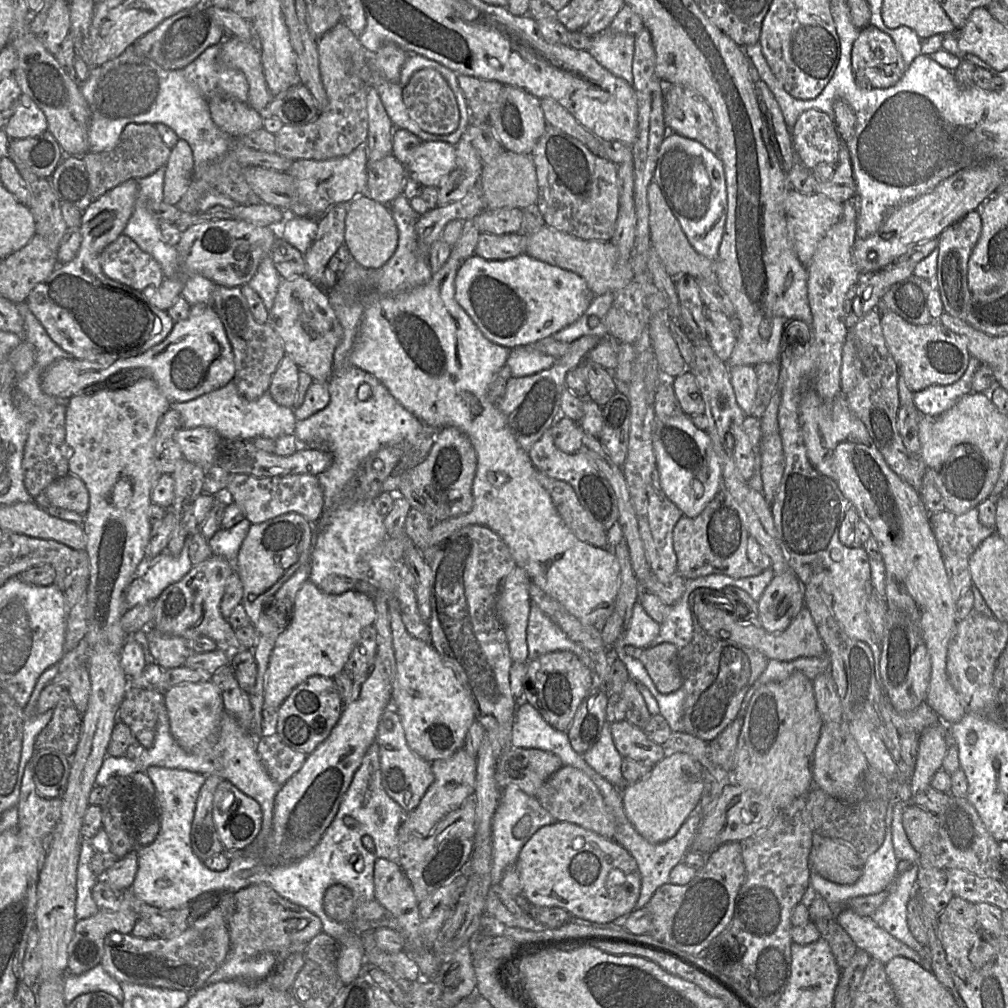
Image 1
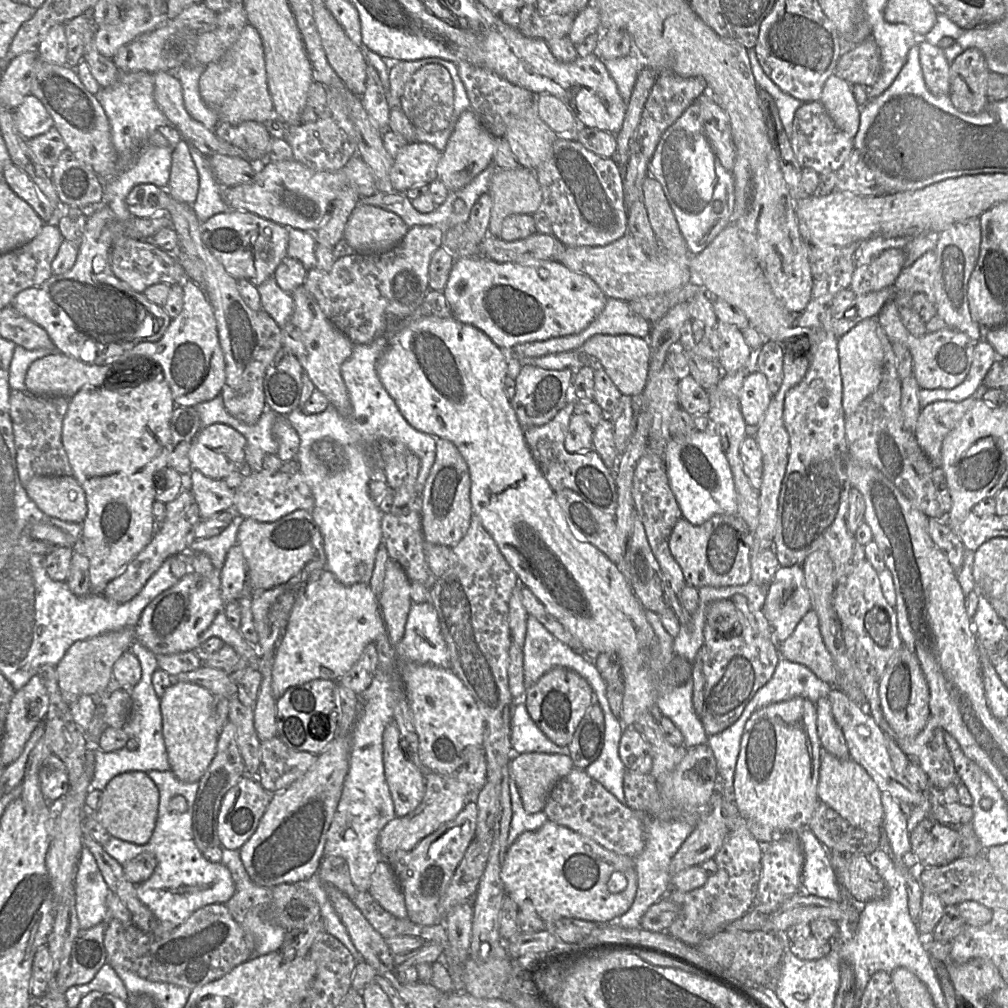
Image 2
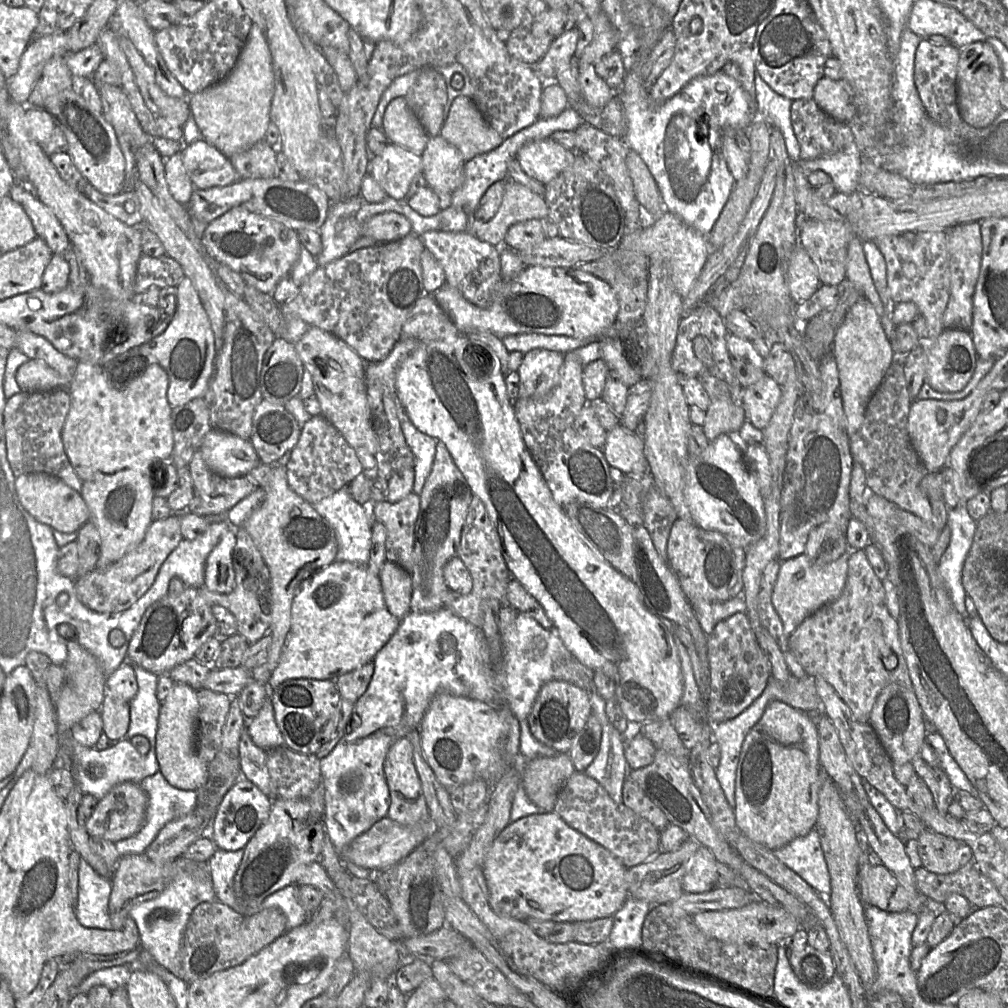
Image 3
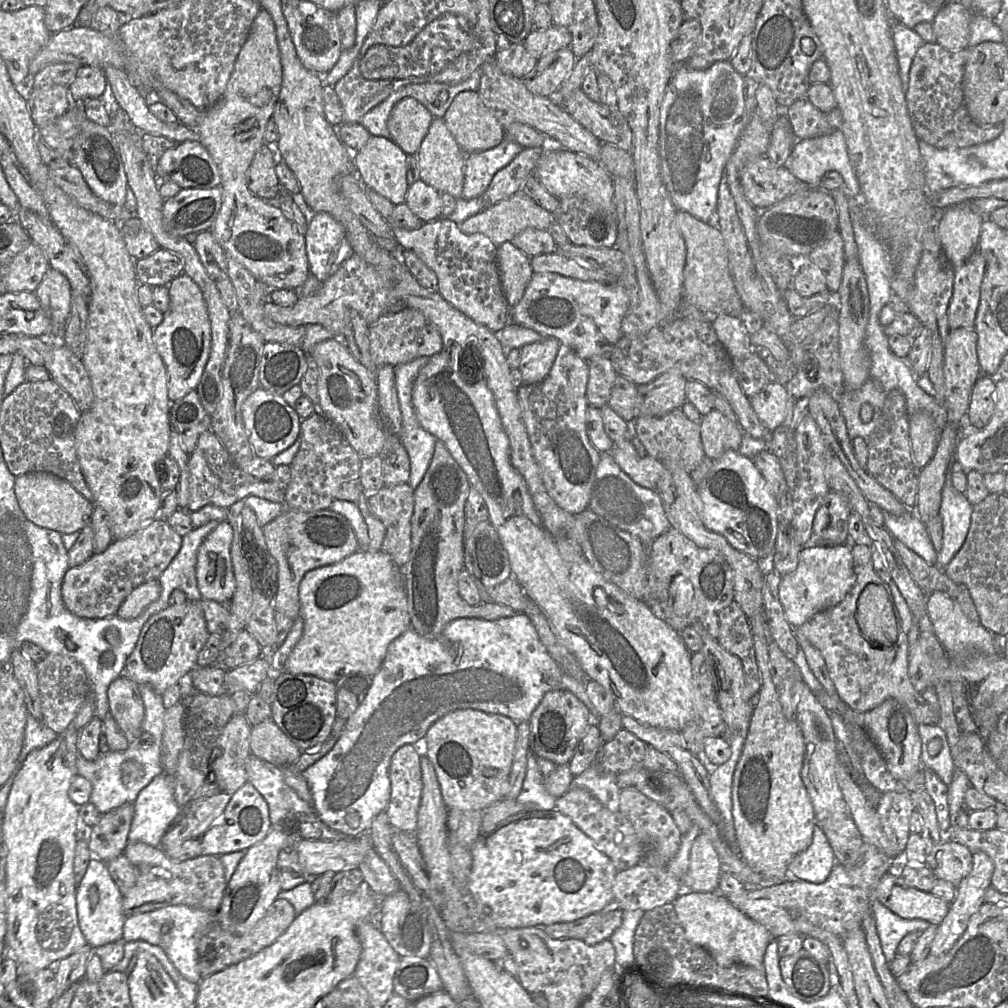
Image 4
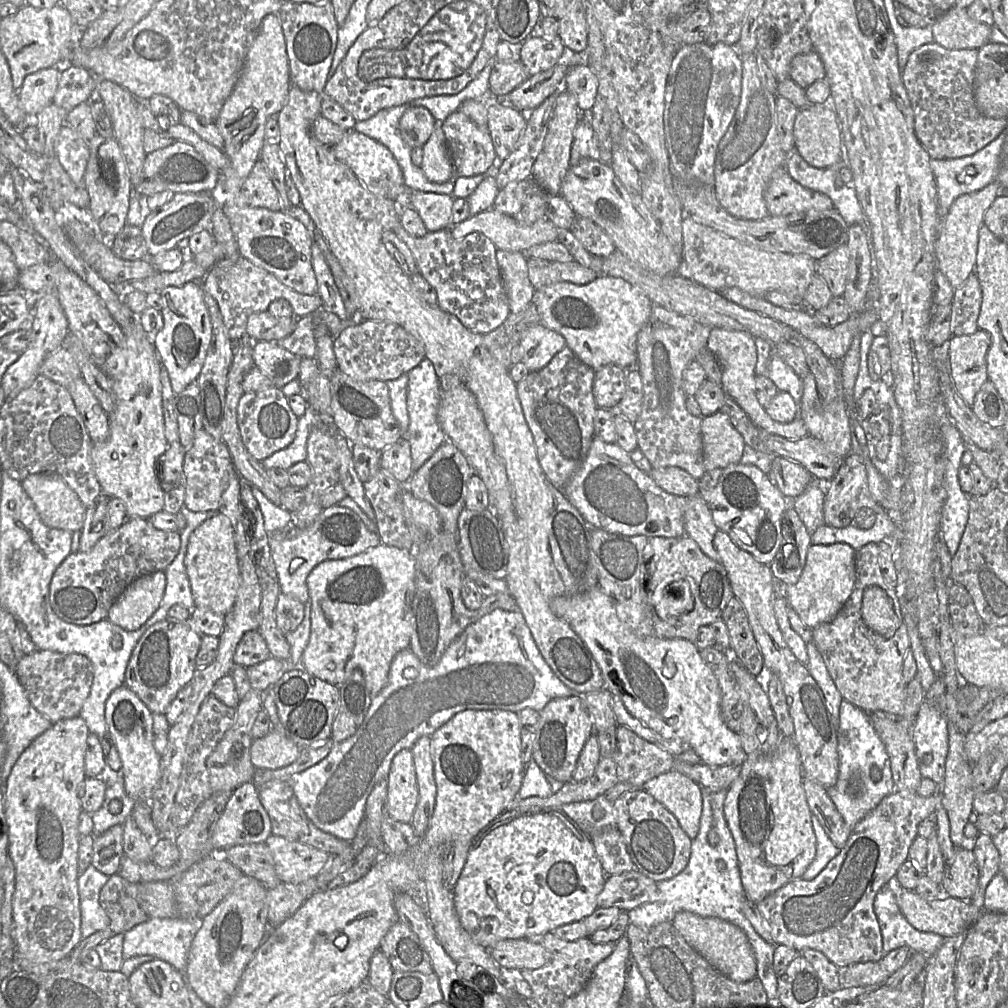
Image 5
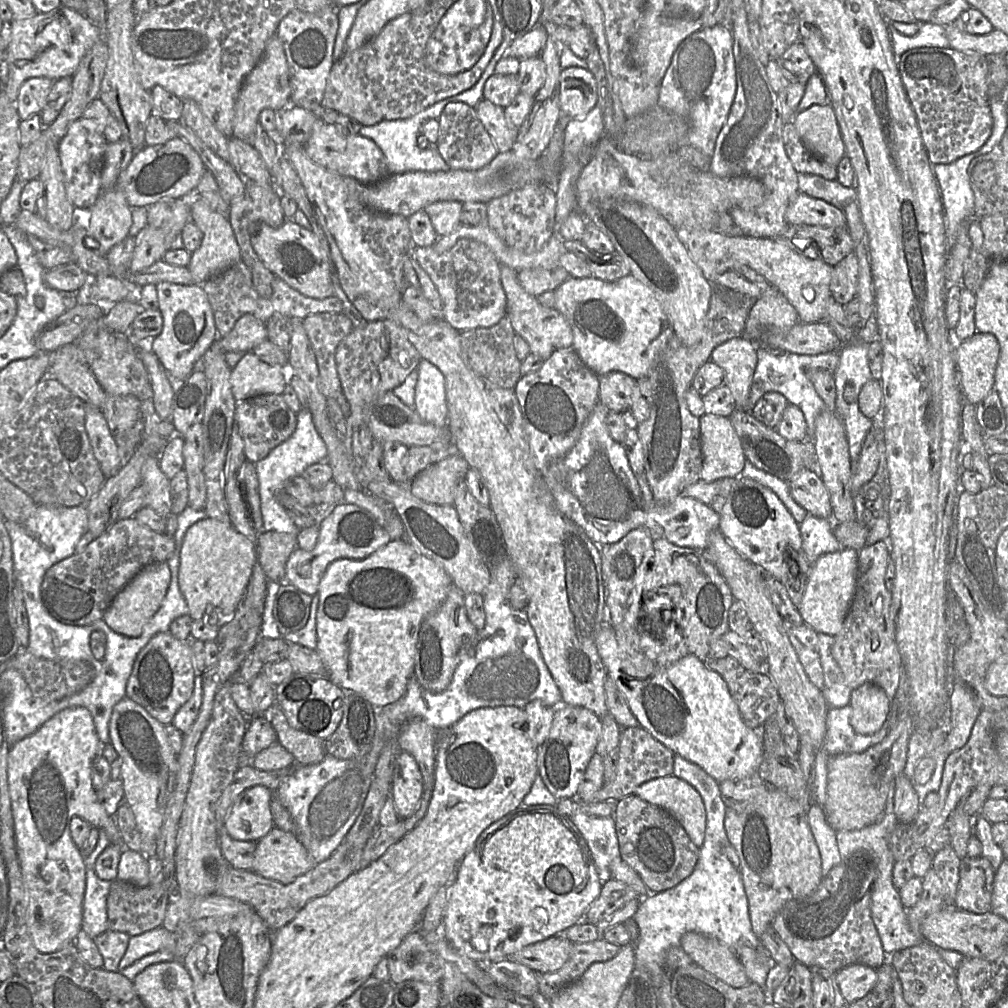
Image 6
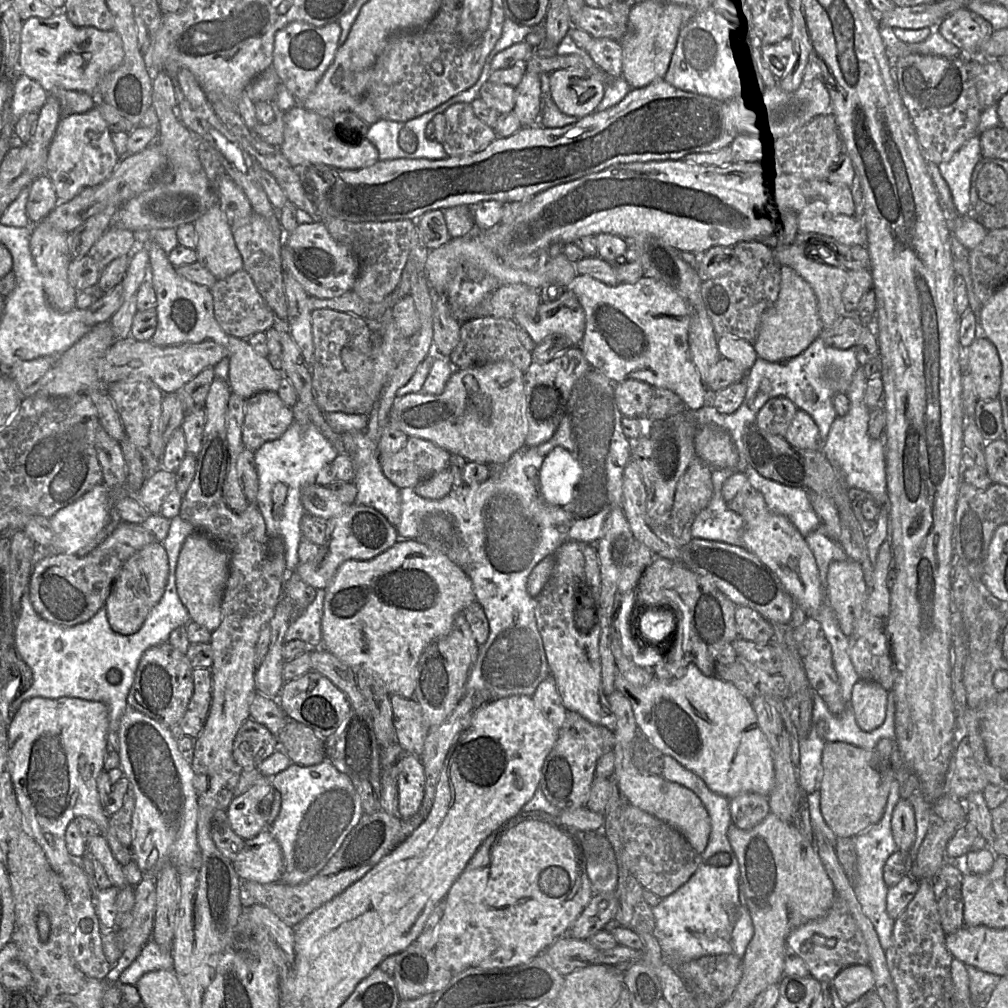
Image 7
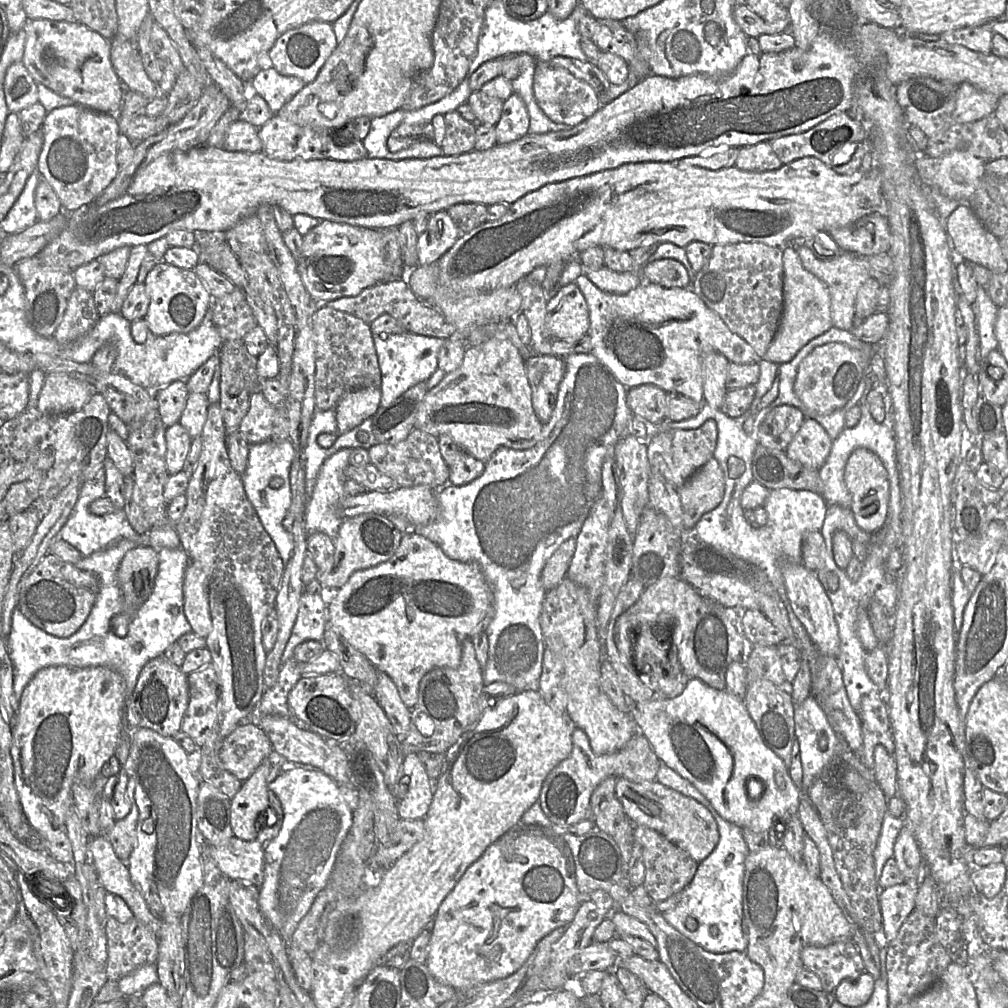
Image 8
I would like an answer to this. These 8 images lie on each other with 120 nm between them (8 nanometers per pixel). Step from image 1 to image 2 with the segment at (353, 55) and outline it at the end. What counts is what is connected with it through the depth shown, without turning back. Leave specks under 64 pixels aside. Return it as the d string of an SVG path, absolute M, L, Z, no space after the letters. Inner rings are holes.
M327 93L327 105L324 113L314 123L300 124L287 128L285 138L290 145L293 160L317 172L335 172L343 168L351 158L357 155L357 137L354 126L341 105Z

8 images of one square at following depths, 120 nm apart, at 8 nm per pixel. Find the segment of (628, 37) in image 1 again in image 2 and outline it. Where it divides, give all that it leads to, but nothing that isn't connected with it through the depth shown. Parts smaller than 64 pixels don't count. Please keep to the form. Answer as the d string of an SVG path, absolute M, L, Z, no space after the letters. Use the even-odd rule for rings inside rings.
M636 52L621 58L605 60L603 64L617 85L620 96L628 104L642 68L642 60Z

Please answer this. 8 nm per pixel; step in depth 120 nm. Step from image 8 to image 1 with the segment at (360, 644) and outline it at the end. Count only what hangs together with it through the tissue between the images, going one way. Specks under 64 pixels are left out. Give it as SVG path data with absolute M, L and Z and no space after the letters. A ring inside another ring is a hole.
M310 580L298 590L292 619L276 639L265 673L263 709L277 711L292 690L314 675L334 678L344 671L346 662L366 626L374 624L373 598L359 591L326 594Z

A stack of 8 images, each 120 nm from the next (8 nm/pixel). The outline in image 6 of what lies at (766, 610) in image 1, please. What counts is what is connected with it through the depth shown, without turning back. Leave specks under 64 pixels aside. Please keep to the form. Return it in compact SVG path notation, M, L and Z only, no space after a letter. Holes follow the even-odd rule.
M844 548L824 554L811 566L798 611L804 623L817 633L835 636L841 631L856 589L858 554L855 549Z

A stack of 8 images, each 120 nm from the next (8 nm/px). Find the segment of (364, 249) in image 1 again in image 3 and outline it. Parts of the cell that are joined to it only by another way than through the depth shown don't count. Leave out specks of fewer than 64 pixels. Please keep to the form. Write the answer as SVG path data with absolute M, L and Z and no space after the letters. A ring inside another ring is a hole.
M391 211L370 218L362 233L363 236L371 237L380 244L386 244L402 239L411 232L412 226L408 218Z

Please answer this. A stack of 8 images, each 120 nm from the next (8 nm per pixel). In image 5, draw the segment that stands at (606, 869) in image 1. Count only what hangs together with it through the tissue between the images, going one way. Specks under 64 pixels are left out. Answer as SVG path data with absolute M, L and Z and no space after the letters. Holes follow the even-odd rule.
M560 807L504 811L473 838L453 893L461 925L477 944L489 949L501 940L539 938L559 926L582 921L598 908L597 897L607 875L590 837Z

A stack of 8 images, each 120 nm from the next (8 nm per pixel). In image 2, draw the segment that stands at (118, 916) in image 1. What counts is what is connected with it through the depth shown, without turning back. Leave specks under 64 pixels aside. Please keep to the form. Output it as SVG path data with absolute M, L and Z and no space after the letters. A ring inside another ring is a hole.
M107 921L89 929L80 929L70 954L70 959L62 971L59 991L64 994L72 986L89 983L100 968L107 963L104 947L104 933Z

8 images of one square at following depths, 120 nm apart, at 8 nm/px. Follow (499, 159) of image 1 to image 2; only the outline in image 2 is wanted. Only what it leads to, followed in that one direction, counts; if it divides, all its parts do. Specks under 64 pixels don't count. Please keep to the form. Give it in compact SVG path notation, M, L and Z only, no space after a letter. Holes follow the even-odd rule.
M524 167L516 169L498 168L493 175L488 193L492 197L492 209L488 235L499 237L505 218L513 214L532 215L542 209L542 192L535 171Z

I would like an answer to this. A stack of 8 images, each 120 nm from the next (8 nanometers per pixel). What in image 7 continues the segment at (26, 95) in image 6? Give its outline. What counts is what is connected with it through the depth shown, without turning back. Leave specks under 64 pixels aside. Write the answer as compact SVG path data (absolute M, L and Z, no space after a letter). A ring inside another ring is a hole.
M18 74L12 81L11 114L13 118L17 120L25 113L39 111L48 94L37 81L24 74Z

